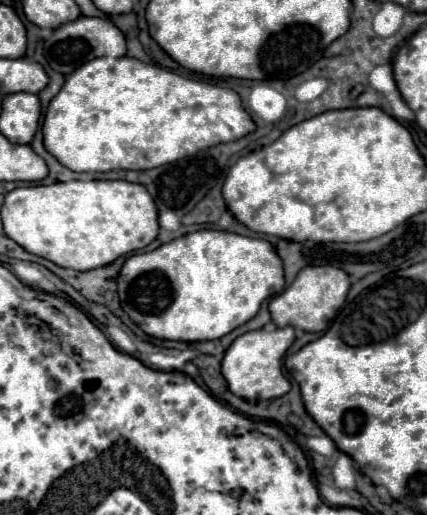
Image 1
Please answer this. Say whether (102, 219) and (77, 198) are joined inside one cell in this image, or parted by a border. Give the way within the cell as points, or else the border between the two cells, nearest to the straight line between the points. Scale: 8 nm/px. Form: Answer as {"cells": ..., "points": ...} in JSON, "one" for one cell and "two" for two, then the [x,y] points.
{"cells":"one","points":[[90,212]]}

